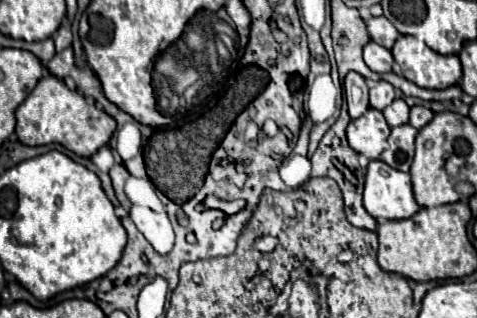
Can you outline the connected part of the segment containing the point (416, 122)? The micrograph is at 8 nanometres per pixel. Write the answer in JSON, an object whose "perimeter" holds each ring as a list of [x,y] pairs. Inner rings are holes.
{"perimeter":[[[423,105],[411,107],[411,121],[409,121],[409,123],[411,123],[415,129],[421,129],[421,127],[427,125],[431,119],[433,119],[433,111],[431,111],[431,109],[427,109],[427,107],[423,107]]]}

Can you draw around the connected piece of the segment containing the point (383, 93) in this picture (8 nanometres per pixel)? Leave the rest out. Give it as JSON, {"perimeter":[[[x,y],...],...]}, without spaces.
{"perimeter":[[[377,81],[375,87],[371,87],[369,91],[369,101],[373,109],[385,109],[387,105],[391,105],[391,101],[397,97],[397,91],[393,85],[389,85],[387,81]]]}

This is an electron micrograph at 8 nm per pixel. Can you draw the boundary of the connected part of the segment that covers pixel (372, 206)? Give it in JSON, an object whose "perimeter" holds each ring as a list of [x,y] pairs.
{"perimeter":[[[381,159],[369,161],[367,165],[363,205],[377,221],[407,219],[419,211],[419,205],[413,199],[409,173],[401,173]]]}

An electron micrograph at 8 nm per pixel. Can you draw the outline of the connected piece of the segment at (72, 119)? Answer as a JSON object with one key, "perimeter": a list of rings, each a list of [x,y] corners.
{"perimeter":[[[45,75],[29,97],[17,109],[15,133],[25,145],[47,145],[61,143],[79,157],[91,157],[99,147],[107,145],[117,123],[103,109],[87,103],[83,93],[71,91],[59,77]]]}

